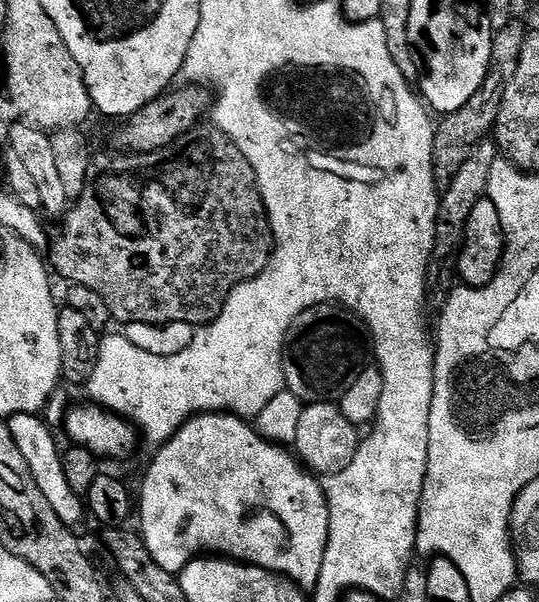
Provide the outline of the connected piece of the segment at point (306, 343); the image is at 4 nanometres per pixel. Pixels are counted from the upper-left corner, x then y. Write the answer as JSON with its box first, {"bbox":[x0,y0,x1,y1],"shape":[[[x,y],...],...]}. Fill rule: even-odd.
{"bbox":[281,304,373,406],"shape":[[[320,304],[303,310],[303,314],[291,322],[281,351],[285,388],[305,406],[340,401],[359,374],[370,367],[373,351],[372,332],[365,321],[348,308],[339,304]]]}

